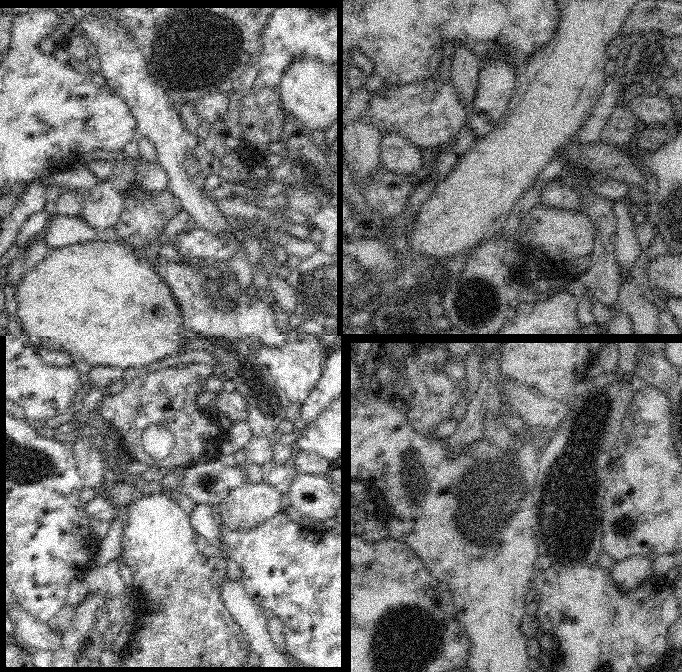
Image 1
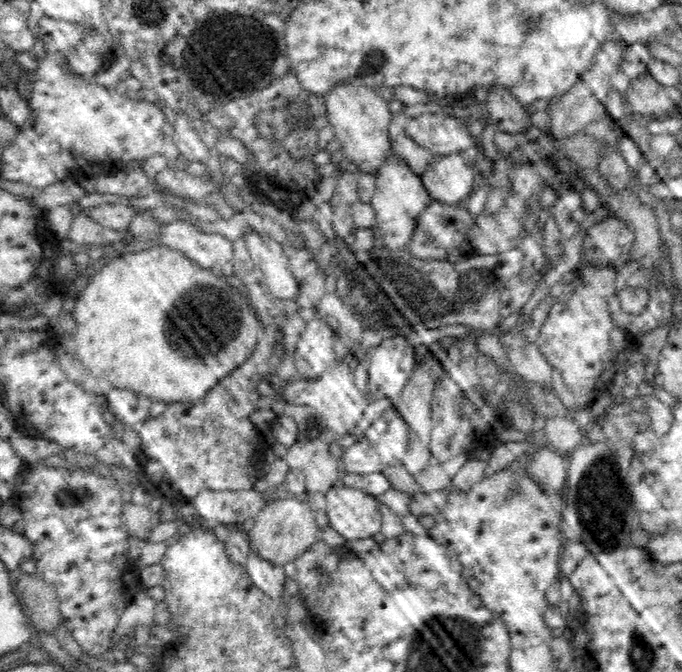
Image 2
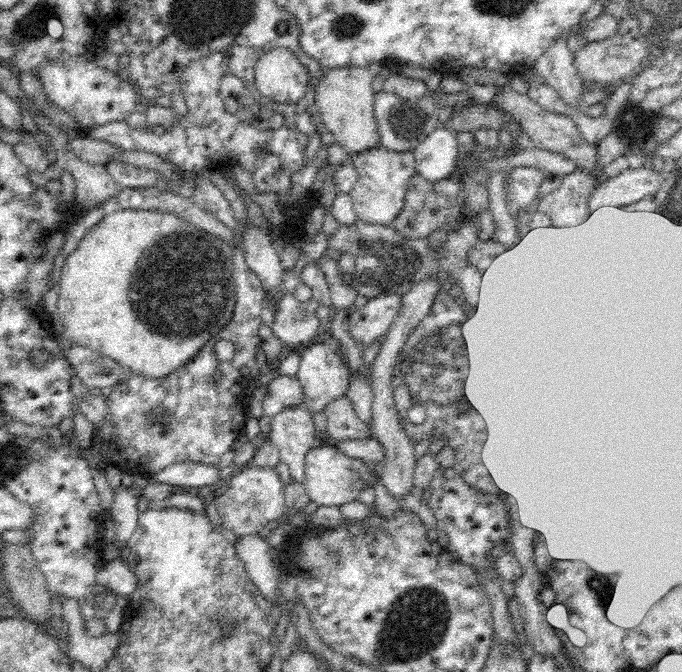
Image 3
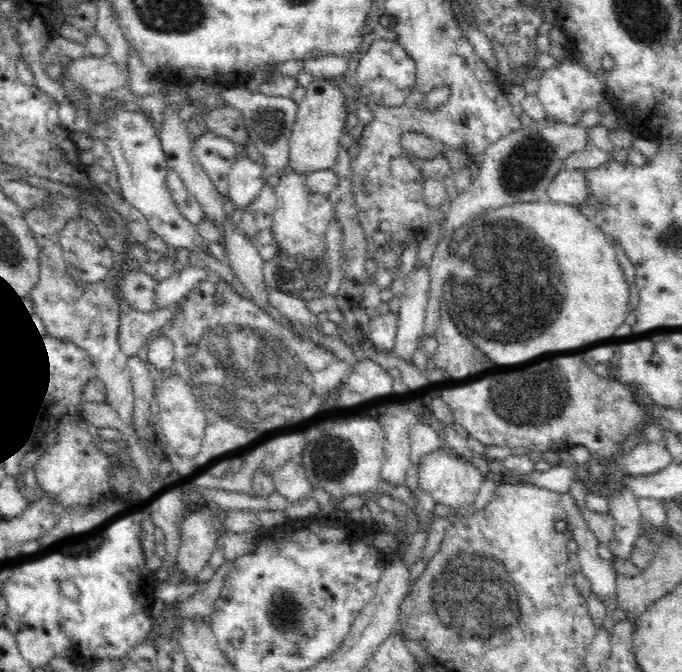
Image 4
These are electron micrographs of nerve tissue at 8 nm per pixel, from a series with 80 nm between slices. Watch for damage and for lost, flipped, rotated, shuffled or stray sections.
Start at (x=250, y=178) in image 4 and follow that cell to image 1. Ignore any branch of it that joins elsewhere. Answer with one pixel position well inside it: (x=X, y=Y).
(x=398, y=155)

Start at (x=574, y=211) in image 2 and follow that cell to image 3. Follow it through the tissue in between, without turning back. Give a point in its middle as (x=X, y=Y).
(x=524, y=184)

